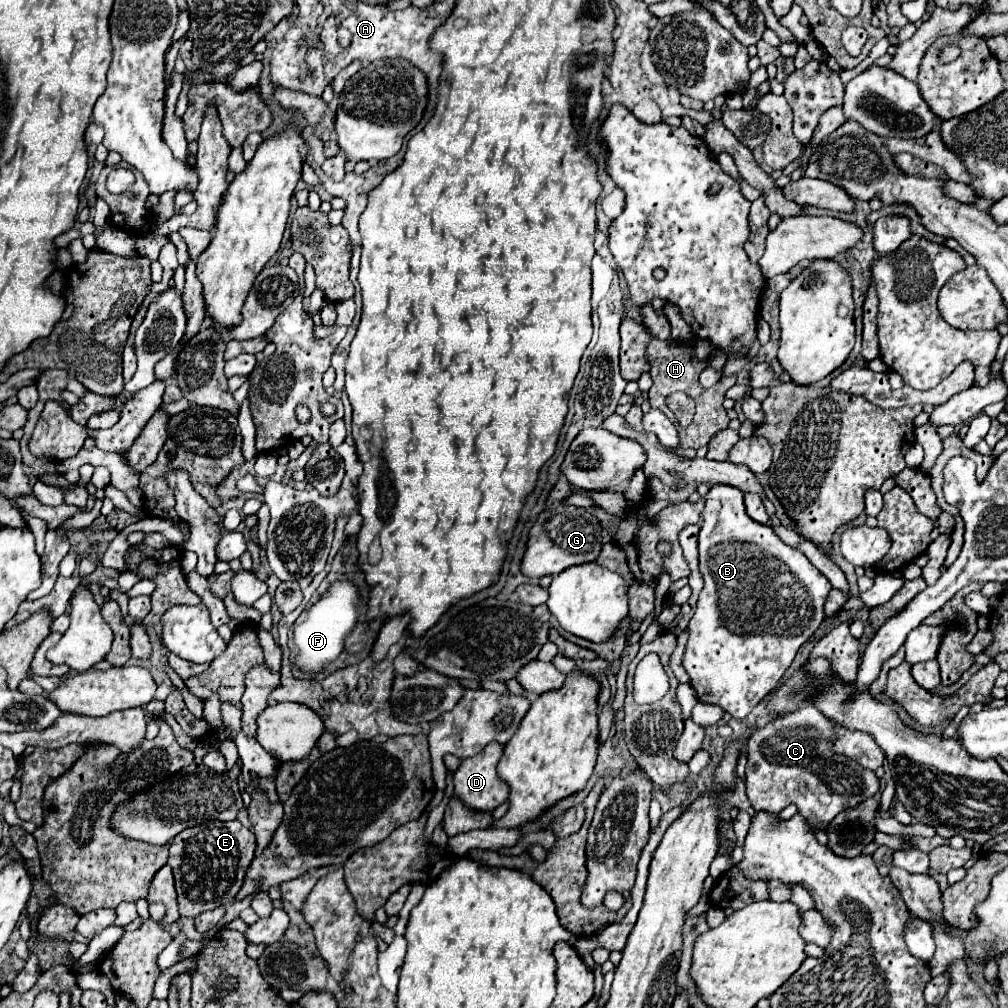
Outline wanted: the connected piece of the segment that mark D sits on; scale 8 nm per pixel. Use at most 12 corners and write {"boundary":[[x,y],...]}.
{"boundary":[[490,742],[460,762],[454,794],[474,810],[494,810],[510,788],[496,766],[504,754]]}

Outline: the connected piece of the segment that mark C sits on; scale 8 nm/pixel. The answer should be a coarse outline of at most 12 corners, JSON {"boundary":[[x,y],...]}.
{"boundary":[[816,706],[750,736],[754,810],[796,804],[812,832],[880,790],[826,748]]}

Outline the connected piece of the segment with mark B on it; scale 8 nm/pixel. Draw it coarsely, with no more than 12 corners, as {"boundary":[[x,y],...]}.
{"boundary":[[714,484],[682,662],[744,718],[832,584]]}

